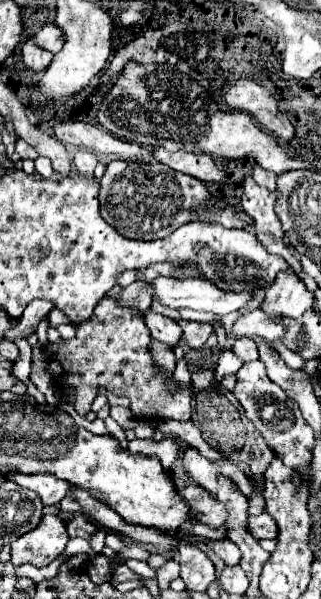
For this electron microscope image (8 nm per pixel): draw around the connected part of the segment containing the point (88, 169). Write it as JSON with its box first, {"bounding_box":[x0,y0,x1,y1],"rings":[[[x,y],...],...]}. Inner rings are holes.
{"bounding_box":[73,149,97,175],"rings":[[[79,149],[73,155],[73,165],[77,171],[81,171],[83,175],[93,175],[93,169],[97,165],[97,155],[93,151],[87,149]]]}

